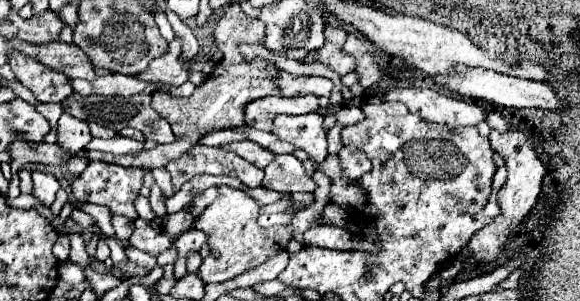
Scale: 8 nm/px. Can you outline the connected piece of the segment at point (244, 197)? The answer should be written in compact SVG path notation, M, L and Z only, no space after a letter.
M225 185L219 187L219 197L195 221L197 229L209 233L207 243L211 253L207 259L203 259L199 267L199 275L205 283L221 283L221 281L233 279L249 269L255 269L267 263L269 257L287 249L289 241L293 239L293 225L289 223L289 225L263 229L257 225L259 211L261 211L261 205L245 191L237 191Z

